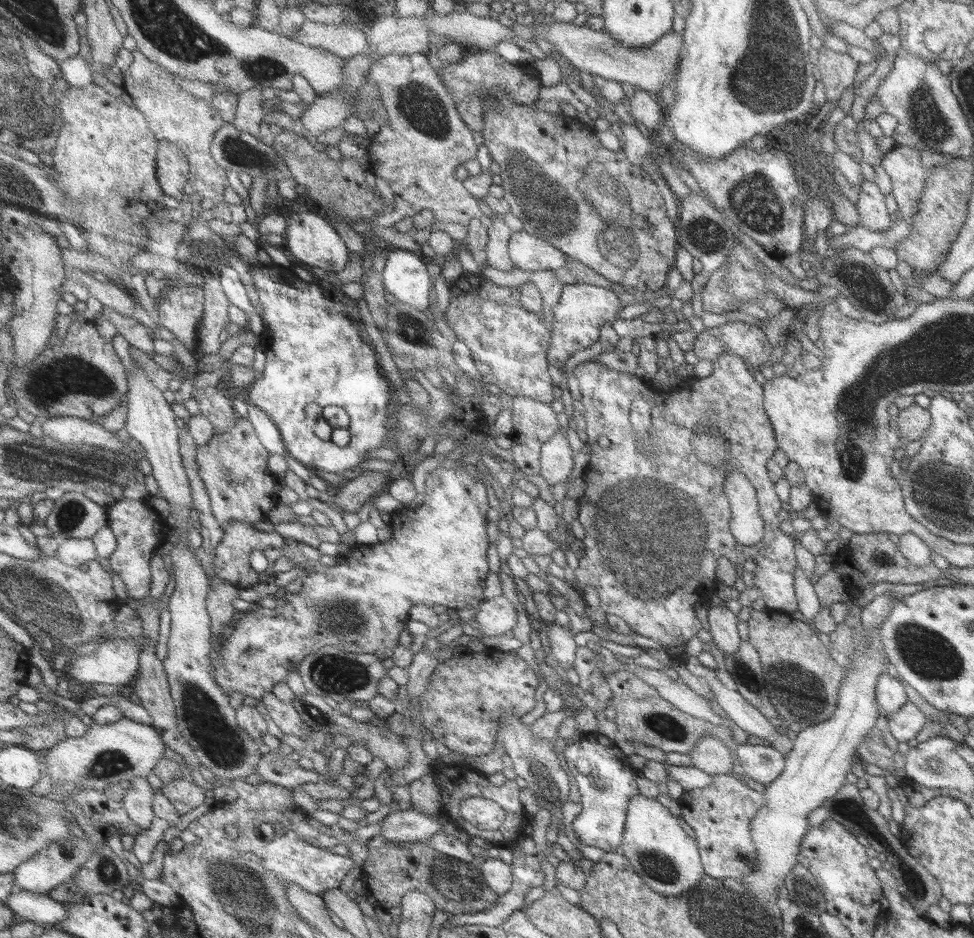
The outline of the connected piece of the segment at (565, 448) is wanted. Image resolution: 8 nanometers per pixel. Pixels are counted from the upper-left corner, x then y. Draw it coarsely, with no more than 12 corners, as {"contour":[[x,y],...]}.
{"contour":[[556,431],[542,444],[539,474],[550,487],[567,481],[574,456]]}

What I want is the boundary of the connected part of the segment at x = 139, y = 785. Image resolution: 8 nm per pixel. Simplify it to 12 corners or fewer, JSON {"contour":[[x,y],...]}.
{"contour":[[147,777],[132,780],[123,799],[129,816],[143,827],[155,822],[158,789]]}

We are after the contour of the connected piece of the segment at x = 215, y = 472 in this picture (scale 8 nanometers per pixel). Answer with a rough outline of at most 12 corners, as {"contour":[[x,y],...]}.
{"contour":[[240,418],[198,446],[224,530],[270,521],[280,479],[254,424]]}

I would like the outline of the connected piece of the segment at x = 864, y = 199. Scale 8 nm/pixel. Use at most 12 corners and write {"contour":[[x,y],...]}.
{"contour":[[863,181],[858,227],[885,232],[892,226],[885,196],[874,182]]}

